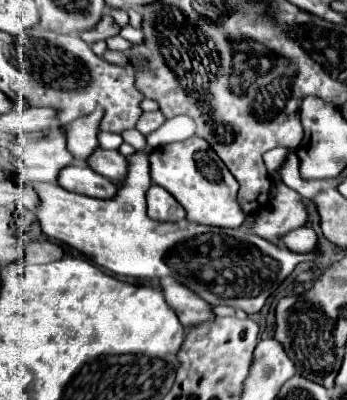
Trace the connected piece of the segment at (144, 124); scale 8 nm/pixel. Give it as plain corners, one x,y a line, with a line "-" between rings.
144,112
140,122
138,122
138,131
147,136
162,125
162,114
160,112

